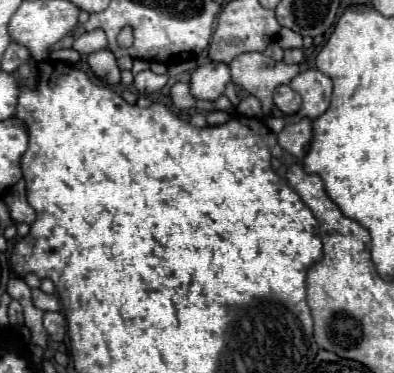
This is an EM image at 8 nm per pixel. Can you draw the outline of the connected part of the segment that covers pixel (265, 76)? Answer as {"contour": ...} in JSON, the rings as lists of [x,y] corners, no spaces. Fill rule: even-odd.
{"contour":[[[242,53],[240,57],[234,57],[228,69],[232,81],[262,103],[266,117],[272,117],[272,91],[278,85],[290,83],[292,77],[300,73],[300,65],[274,61],[264,53]]]}

